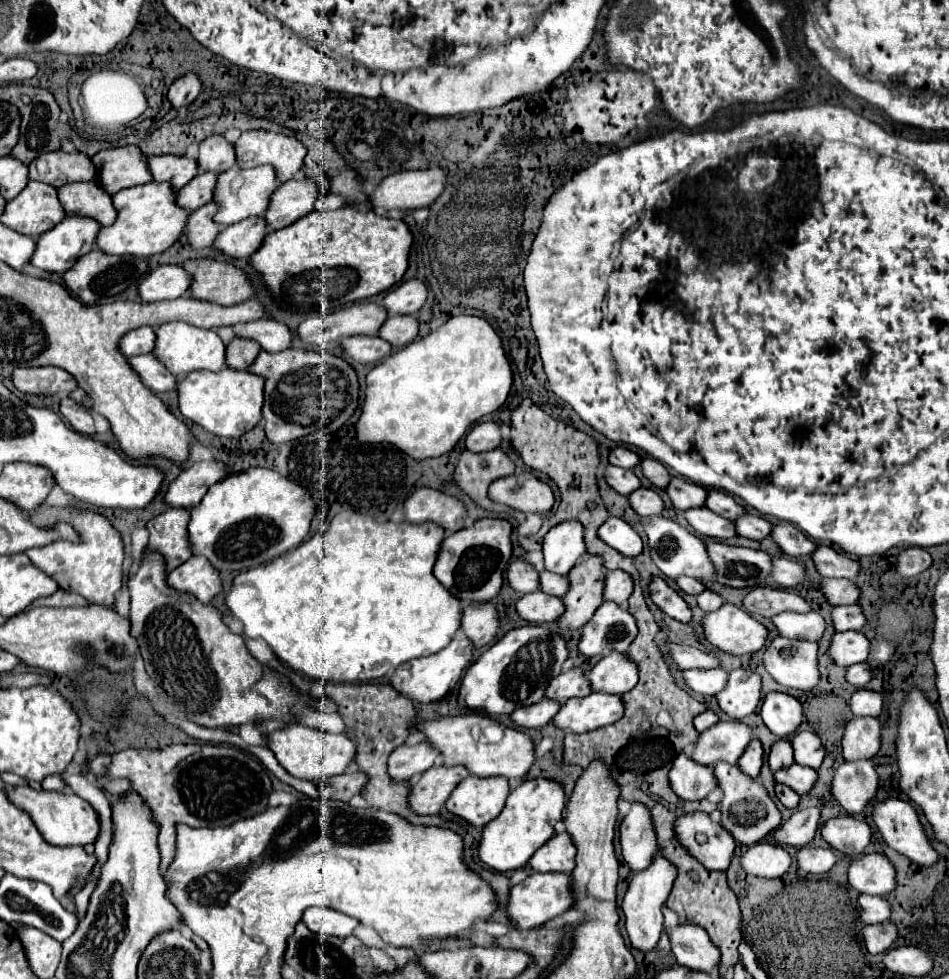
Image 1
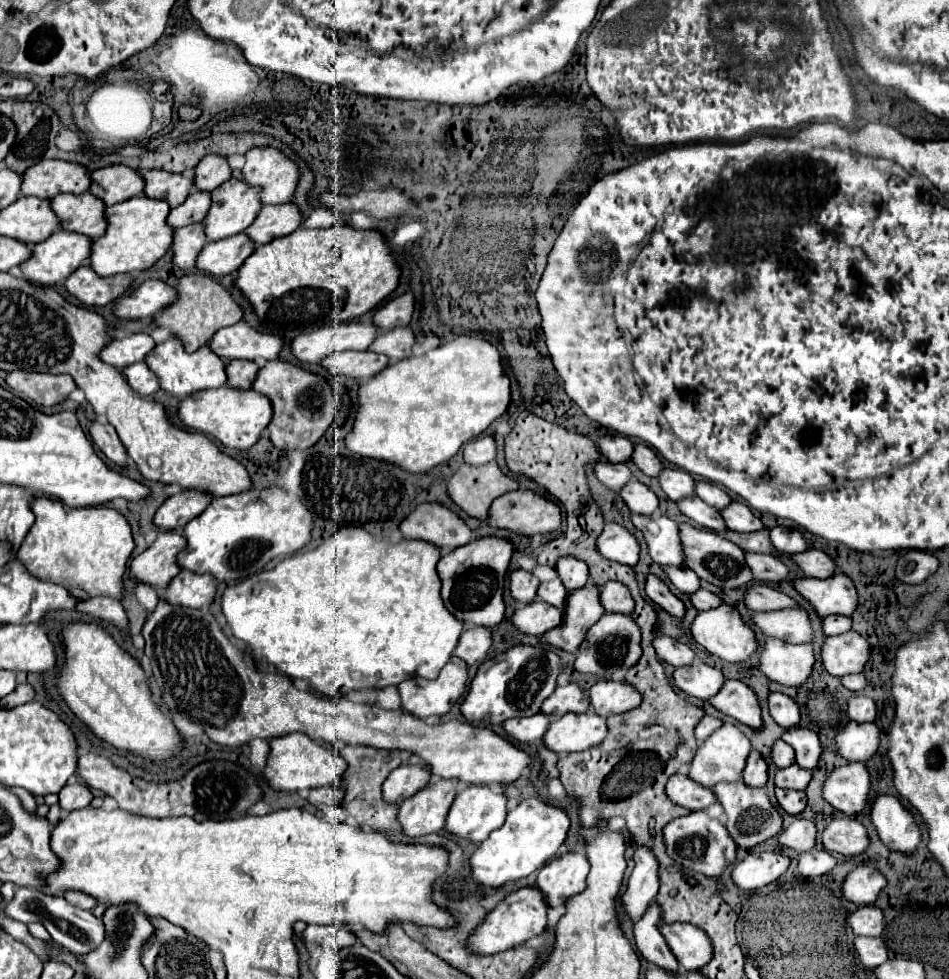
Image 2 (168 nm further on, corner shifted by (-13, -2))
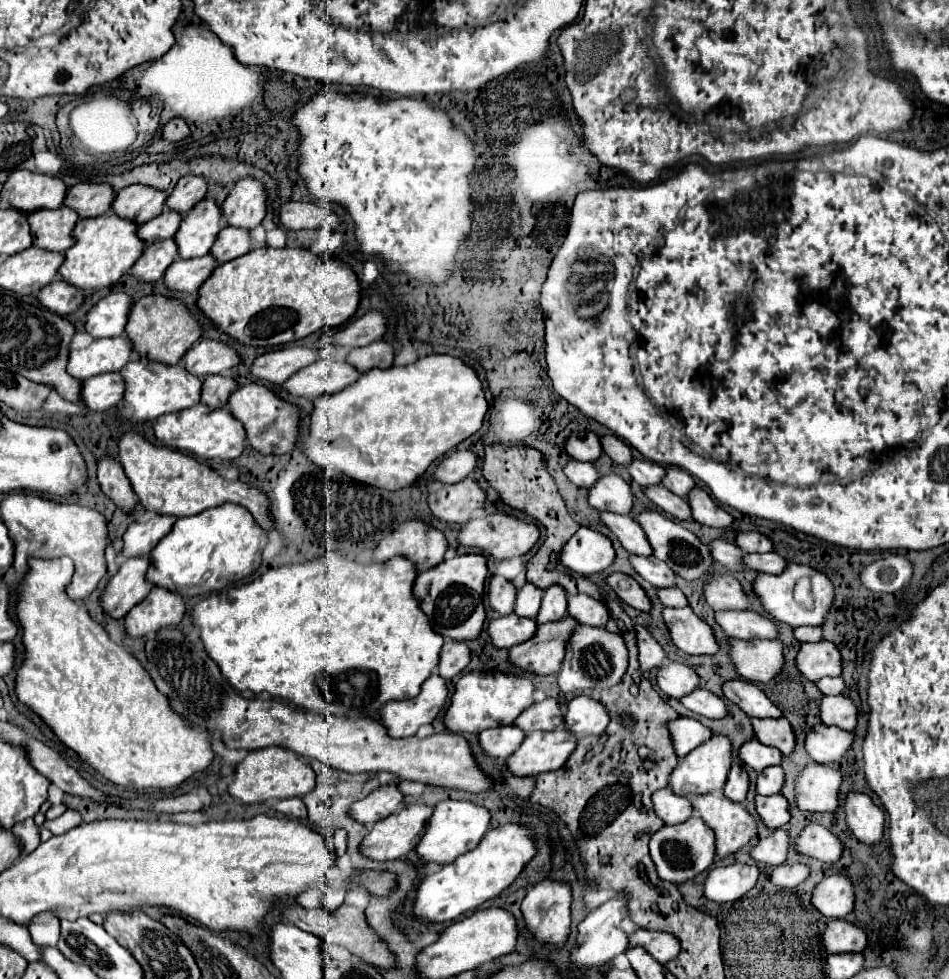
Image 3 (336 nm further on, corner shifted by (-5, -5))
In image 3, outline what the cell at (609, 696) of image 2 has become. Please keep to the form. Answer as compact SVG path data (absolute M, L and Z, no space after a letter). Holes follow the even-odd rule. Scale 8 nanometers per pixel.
M578 695L568 703L568 711L564 715L566 729L576 735L602 735L606 725L610 723L608 709L588 695Z

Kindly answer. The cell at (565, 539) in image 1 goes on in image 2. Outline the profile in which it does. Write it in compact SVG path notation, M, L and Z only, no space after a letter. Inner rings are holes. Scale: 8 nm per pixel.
M572 556L560 558L556 564L556 572L558 572L566 592L574 592L574 590L582 588L588 580L588 566Z

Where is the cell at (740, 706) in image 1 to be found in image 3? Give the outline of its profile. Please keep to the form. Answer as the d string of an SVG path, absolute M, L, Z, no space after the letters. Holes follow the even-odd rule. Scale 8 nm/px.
M698 687L694 693L682 697L680 703L686 709L690 709L690 711L702 715L702 717L708 717L708 719L722 719L722 717L728 715L726 701L718 695L714 695L712 691L702 689L702 687Z

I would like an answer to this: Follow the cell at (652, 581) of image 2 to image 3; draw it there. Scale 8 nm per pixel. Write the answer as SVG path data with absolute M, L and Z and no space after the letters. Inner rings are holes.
M610 573L610 575L606 577L606 583L608 583L608 587L612 587L612 589L616 591L616 595L618 595L624 603L632 605L634 609L638 609L638 611L650 611L650 609L652 609L650 597L646 595L646 591L644 591L630 575Z

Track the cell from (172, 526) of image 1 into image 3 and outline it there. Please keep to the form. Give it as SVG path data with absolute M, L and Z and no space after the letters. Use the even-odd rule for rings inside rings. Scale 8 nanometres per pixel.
M130 557L122 563L118 573L108 581L102 595L102 607L114 619L122 619L136 603L140 603L152 589L146 579L150 567L148 557Z

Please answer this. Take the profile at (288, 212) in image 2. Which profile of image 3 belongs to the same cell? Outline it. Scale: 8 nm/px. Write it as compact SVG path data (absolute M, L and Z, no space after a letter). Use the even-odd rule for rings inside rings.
M228 225L228 227L224 227L222 233L218 233L218 239L210 251L214 253L214 257L220 263L226 263L226 261L246 255L250 249L252 249L250 231L242 229L242 227Z

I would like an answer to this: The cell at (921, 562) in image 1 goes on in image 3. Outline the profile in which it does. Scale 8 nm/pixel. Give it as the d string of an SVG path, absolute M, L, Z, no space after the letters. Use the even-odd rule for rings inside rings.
M888 555L870 563L862 571L860 581L870 591L896 593L908 585L908 581L912 579L912 571L914 567L904 555Z

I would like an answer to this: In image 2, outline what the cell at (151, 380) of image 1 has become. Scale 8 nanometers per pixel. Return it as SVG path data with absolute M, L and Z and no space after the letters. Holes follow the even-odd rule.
M136 362L132 366L122 368L122 374L128 382L128 386L140 394L140 396L150 396L154 392L158 392L158 380L156 376L148 370L148 366L144 362Z

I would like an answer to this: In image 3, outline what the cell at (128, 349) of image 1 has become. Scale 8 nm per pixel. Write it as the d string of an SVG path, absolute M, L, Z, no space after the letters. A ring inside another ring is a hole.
M126 337L94 339L86 349L72 349L68 361L68 373L76 379L88 379L92 375L120 371L132 357L132 343Z

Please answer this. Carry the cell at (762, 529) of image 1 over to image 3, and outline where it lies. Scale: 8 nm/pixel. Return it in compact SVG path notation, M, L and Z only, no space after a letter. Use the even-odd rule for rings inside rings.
M696 487L690 495L688 495L688 503L692 509L692 515L698 523L708 525L708 527L716 527L716 529L726 529L734 523L732 515L726 513L720 505L714 503L714 499L702 491L700 487Z

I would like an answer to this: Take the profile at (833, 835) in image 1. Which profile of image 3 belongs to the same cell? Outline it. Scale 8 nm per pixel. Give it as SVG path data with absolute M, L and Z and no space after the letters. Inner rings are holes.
M810 823L794 841L794 849L824 863L836 863L844 853L844 843L824 825Z

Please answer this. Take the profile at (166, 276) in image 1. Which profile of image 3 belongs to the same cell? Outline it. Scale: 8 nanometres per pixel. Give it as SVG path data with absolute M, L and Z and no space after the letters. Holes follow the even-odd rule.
M110 293L108 297L100 299L86 317L86 331L98 339L98 337L118 337L122 335L130 309L134 305L134 299L124 293Z

